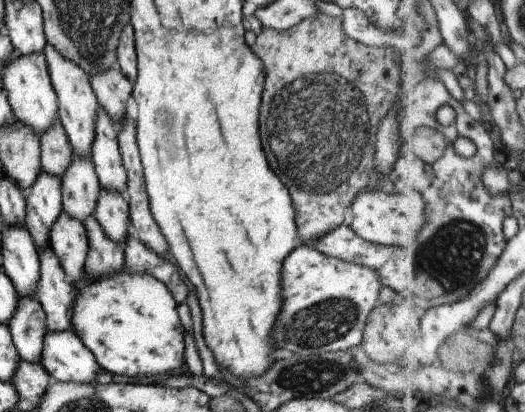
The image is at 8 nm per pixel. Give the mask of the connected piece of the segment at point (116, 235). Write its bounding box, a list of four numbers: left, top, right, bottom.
[93,187,128,244]

